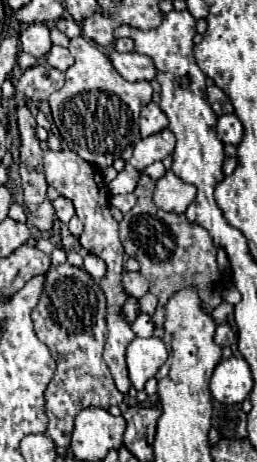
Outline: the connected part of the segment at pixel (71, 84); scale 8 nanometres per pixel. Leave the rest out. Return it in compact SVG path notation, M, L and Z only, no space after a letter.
M84 36L72 38L68 50L76 62L66 70L64 88L48 98L52 118L68 148L78 152L78 156L86 162L104 170L112 166L114 160L120 158L122 152L138 138L132 122L140 116L142 106L152 100L152 86L146 80L124 80L114 70L108 56Z

